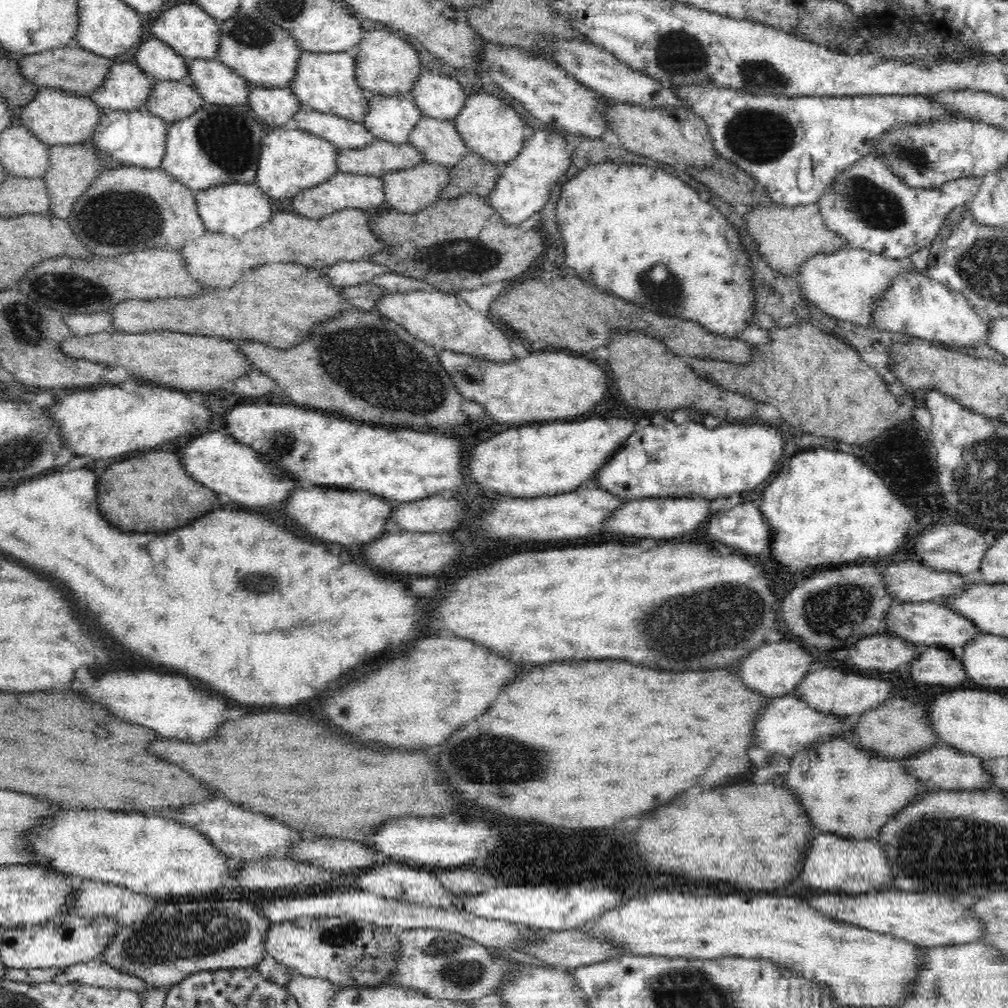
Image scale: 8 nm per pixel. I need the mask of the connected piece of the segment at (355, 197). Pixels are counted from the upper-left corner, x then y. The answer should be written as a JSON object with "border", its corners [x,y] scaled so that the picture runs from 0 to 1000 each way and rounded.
{"border":[[[333,170],[322,180],[315,182],[313,185],[304,186],[293,192],[290,198],[290,206],[292,206],[294,212],[301,215],[316,217],[341,206],[356,206],[369,211],[381,204],[380,196],[380,181],[377,175]]]}

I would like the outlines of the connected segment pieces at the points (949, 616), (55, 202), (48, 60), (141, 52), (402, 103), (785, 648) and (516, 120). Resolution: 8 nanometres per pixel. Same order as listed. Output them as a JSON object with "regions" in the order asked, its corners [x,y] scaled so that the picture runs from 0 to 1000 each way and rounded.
{"regions":[[[[889,597],[879,615],[880,628],[895,632],[912,640],[931,640],[953,652],[960,637],[964,637],[976,627],[964,614],[950,608],[938,599],[925,597]]],[[[86,141],[68,144],[54,144],[47,149],[49,153],[49,162],[43,173],[43,183],[47,187],[47,196],[51,200],[49,202],[49,210],[55,215],[65,218],[71,208],[73,199],[90,184],[90,181],[96,176],[96,173],[103,168],[98,163],[99,157],[97,152]]],[[[75,44],[54,47],[36,54],[24,55],[19,60],[21,74],[32,83],[41,86],[58,86],[66,92],[89,94],[90,91],[102,80],[106,67],[111,60],[90,53]]],[[[149,37],[145,42],[135,50],[133,54],[135,58],[135,63],[138,68],[143,72],[143,75],[149,81],[155,81],[157,78],[165,79],[186,79],[186,63],[182,56],[179,56],[169,45],[161,42],[154,37]]],[[[365,93],[359,122],[373,138],[403,142],[407,130],[419,116],[415,104],[404,94]]],[[[770,637],[764,639],[764,641],[758,641],[754,645],[748,645],[748,649],[740,651],[740,655],[736,655],[732,658],[732,663],[736,665],[734,669],[740,669],[738,678],[742,681],[746,681],[746,684],[750,686],[756,686],[756,688],[768,691],[778,690],[784,688],[788,688],[790,681],[800,673],[800,669],[807,664],[808,649],[802,647],[802,641],[798,639],[790,639],[790,637]]],[[[482,91],[468,92],[461,97],[459,106],[451,115],[449,122],[466,151],[475,153],[480,159],[491,162],[495,166],[506,161],[521,140],[520,129],[523,122],[520,118],[502,99]]]]}

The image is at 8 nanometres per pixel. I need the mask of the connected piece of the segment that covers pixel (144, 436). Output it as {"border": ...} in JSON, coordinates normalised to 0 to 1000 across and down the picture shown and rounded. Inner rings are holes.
{"border":[[[139,381],[133,389],[125,389],[118,382],[83,387],[69,393],[54,407],[58,407],[58,415],[62,415],[65,427],[69,427],[69,444],[81,452],[87,450],[93,454],[115,454],[157,444],[183,429],[202,429],[212,419],[212,409],[204,401],[192,401],[187,391],[159,382]]]}

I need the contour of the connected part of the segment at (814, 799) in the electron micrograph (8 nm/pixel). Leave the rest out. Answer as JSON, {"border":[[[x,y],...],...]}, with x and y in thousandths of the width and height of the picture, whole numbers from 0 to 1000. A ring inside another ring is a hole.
{"border":[[[830,733],[806,740],[798,746],[792,746],[784,755],[787,757],[786,765],[777,771],[774,779],[792,784],[794,795],[800,798],[798,801],[812,823],[823,824],[839,832],[870,833],[879,817],[889,808],[893,808],[903,798],[907,798],[911,794],[911,790],[919,790],[923,785],[913,777],[914,772],[910,768],[906,768],[904,762],[897,755],[878,753],[841,735],[831,735]]]}

